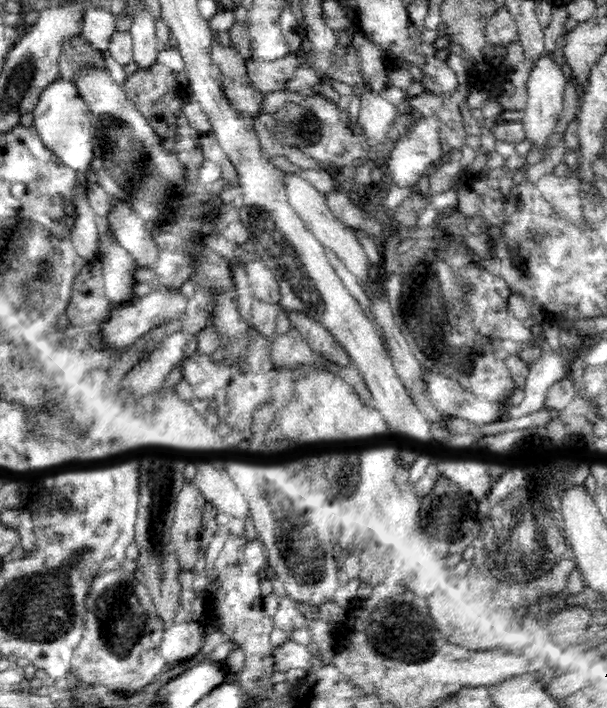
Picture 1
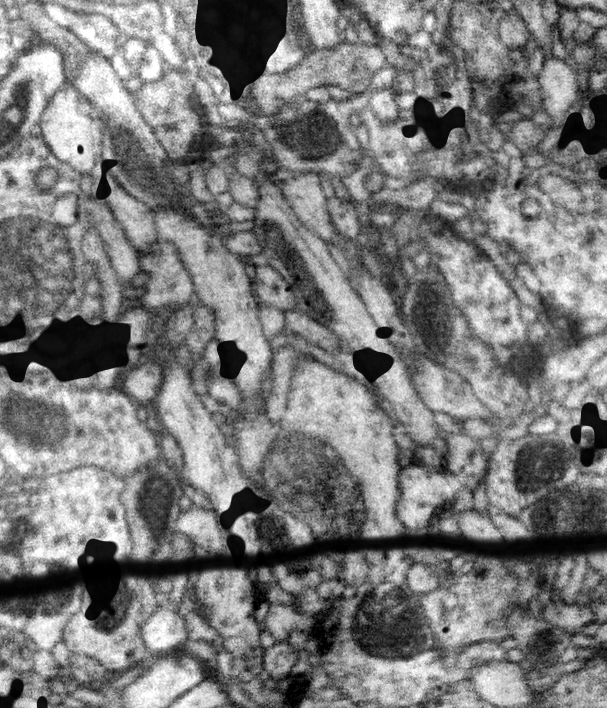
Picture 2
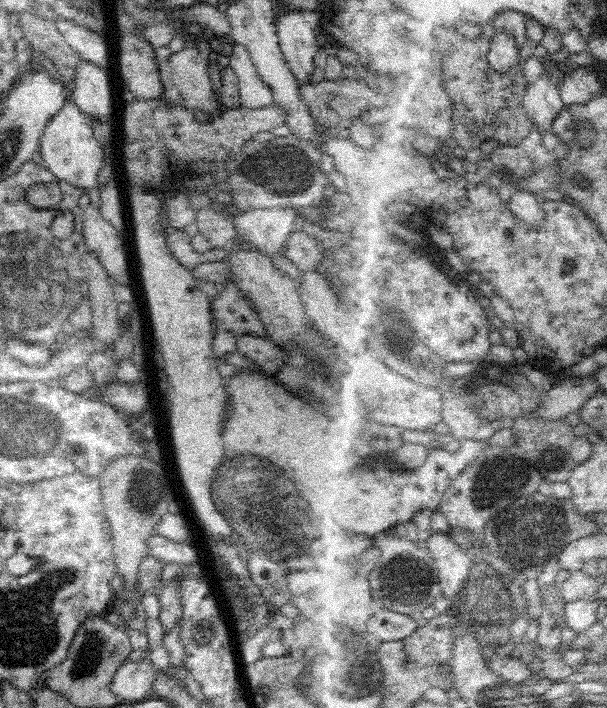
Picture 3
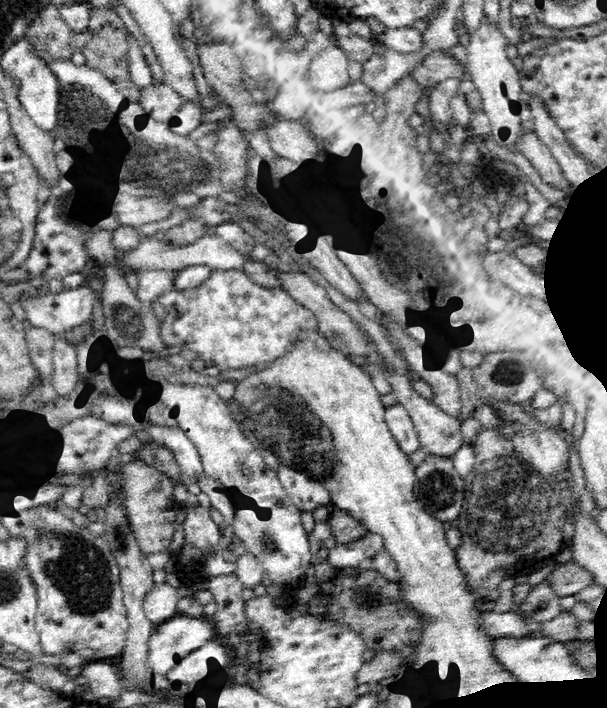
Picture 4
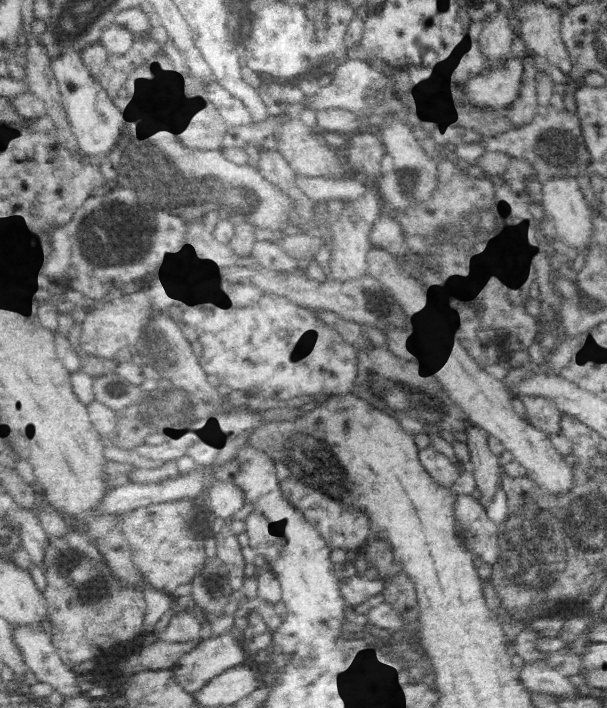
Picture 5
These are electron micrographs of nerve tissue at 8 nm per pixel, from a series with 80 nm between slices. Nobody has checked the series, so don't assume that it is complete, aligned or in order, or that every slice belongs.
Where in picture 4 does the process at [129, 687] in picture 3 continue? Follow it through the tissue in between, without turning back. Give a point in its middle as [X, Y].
[160, 605]

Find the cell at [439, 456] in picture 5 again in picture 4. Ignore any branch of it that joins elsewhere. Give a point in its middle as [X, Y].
[397, 418]

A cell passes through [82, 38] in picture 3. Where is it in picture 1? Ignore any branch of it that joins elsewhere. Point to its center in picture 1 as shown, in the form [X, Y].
[97, 27]

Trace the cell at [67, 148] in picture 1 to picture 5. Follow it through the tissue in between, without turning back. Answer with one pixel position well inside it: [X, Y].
[95, 120]

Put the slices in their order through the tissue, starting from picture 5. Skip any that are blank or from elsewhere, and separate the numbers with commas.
5, 4, 1, 2, 3

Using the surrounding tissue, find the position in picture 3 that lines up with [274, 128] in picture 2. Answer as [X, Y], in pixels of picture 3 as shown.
[245, 158]

